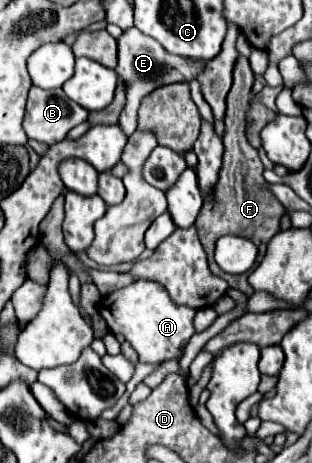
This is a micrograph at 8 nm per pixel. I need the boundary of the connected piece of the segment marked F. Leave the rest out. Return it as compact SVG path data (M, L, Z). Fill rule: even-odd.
M238 58L236 66L234 66L234 84L228 92L226 98L226 118L224 118L224 136L222 136L224 150L222 170L220 170L220 182L214 190L214 194L210 198L204 200L202 212L196 220L196 228L198 228L198 236L200 242L208 254L208 264L212 274L220 276L222 280L228 282L230 288L242 290L244 294L252 294L254 290L248 284L248 274L226 274L218 268L216 260L214 260L214 248L216 248L216 240L220 236L242 236L248 238L250 242L256 244L258 248L258 262L264 258L266 254L266 244L270 242L270 238L274 234L280 232L280 218L284 216L286 208L278 202L278 198L268 190L268 182L264 180L262 172L262 162L258 158L258 152L248 144L246 134L244 134L244 126L246 126L246 112L250 106L250 88L254 82L254 74L250 70L250 64L246 58Z

